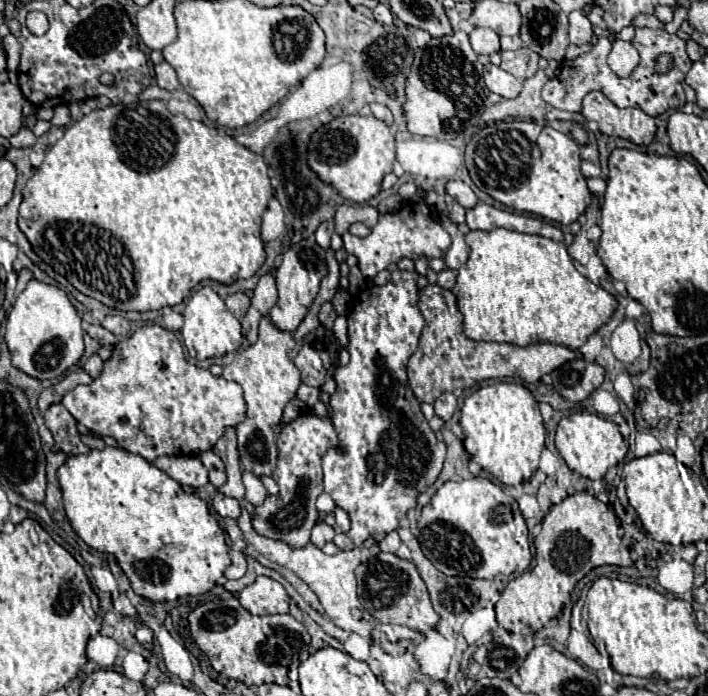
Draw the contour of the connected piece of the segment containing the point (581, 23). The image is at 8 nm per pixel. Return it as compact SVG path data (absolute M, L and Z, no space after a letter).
M582 10L570 12L568 20L570 20L570 42L578 44L578 46L588 44L594 34L592 34L592 24L586 18L586 14Z

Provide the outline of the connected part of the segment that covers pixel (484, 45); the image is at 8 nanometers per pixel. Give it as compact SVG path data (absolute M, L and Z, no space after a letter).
M474 28L470 32L470 44L476 54L492 54L500 52L500 38L490 28Z

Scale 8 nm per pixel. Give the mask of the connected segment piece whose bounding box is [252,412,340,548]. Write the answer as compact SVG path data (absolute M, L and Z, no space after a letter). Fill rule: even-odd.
M312 412L300 414L290 424L282 426L282 432L276 440L278 446L278 462L272 472L280 492L278 496L266 498L260 506L254 508L252 528L266 538L282 540L290 548L304 548L310 542L310 530L318 522L320 514L316 510L316 498L322 492L322 456L330 448L338 448L340 440L332 426L330 416L316 416ZM304 482L304 484L300 484Z

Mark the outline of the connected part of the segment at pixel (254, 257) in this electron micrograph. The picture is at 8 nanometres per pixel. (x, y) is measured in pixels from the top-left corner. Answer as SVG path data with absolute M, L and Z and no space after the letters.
M148 100L134 104L112 104L102 110L92 110L82 116L78 122L70 124L64 130L64 136L46 150L46 158L42 166L34 172L34 176L26 182L22 190L22 204L18 226L32 244L34 252L60 276L64 276L78 292L102 302L108 308L116 308L122 312L148 312L160 310L164 306L180 304L190 290L202 280L214 280L220 284L232 284L240 278L250 278L266 260L264 242L260 238L260 222L262 214L268 208L272 198L268 166L260 154L250 152L242 144L238 144L232 136L220 136L214 128L198 120L188 120L182 114L170 114L166 102Z

